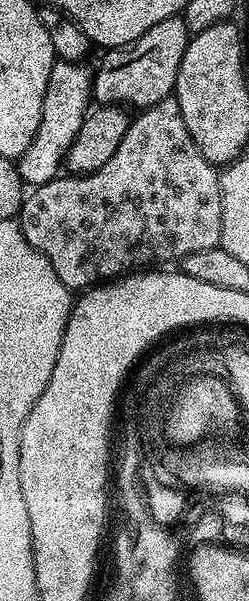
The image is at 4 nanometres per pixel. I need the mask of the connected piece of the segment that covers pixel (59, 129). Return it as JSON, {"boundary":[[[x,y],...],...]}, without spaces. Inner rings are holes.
{"boundary":[[[56,60],[53,64],[53,72],[49,72],[49,84],[43,105],[43,119],[37,128],[37,136],[33,136],[33,144],[29,144],[29,148],[25,148],[25,152],[17,160],[19,175],[23,177],[24,183],[28,187],[40,186],[57,177],[77,132],[81,132],[81,124],[89,113],[92,102],[92,67],[90,65],[87,67],[87,64],[83,62]]]}

